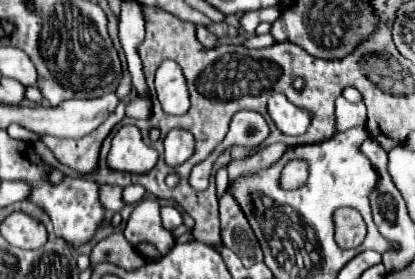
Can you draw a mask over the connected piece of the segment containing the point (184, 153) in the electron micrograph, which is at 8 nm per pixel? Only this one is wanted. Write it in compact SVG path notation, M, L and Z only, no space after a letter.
M173 129L165 137L165 163L181 165L195 153L195 137L187 129Z

